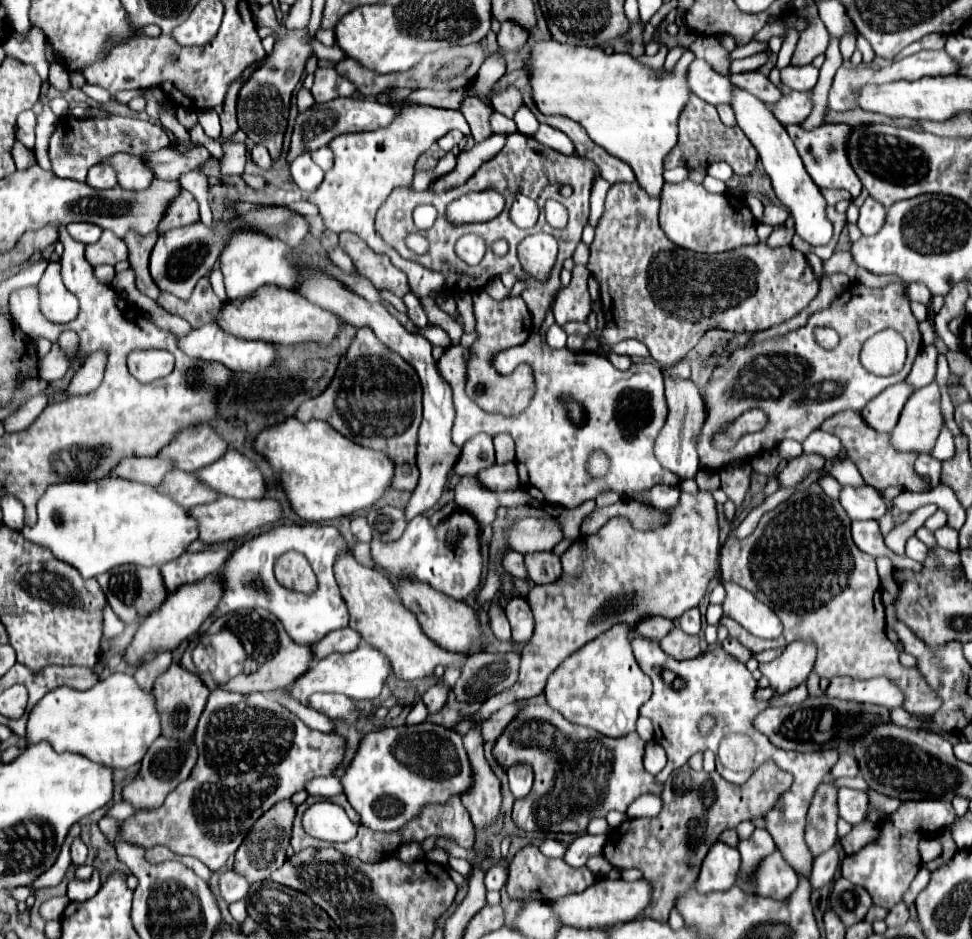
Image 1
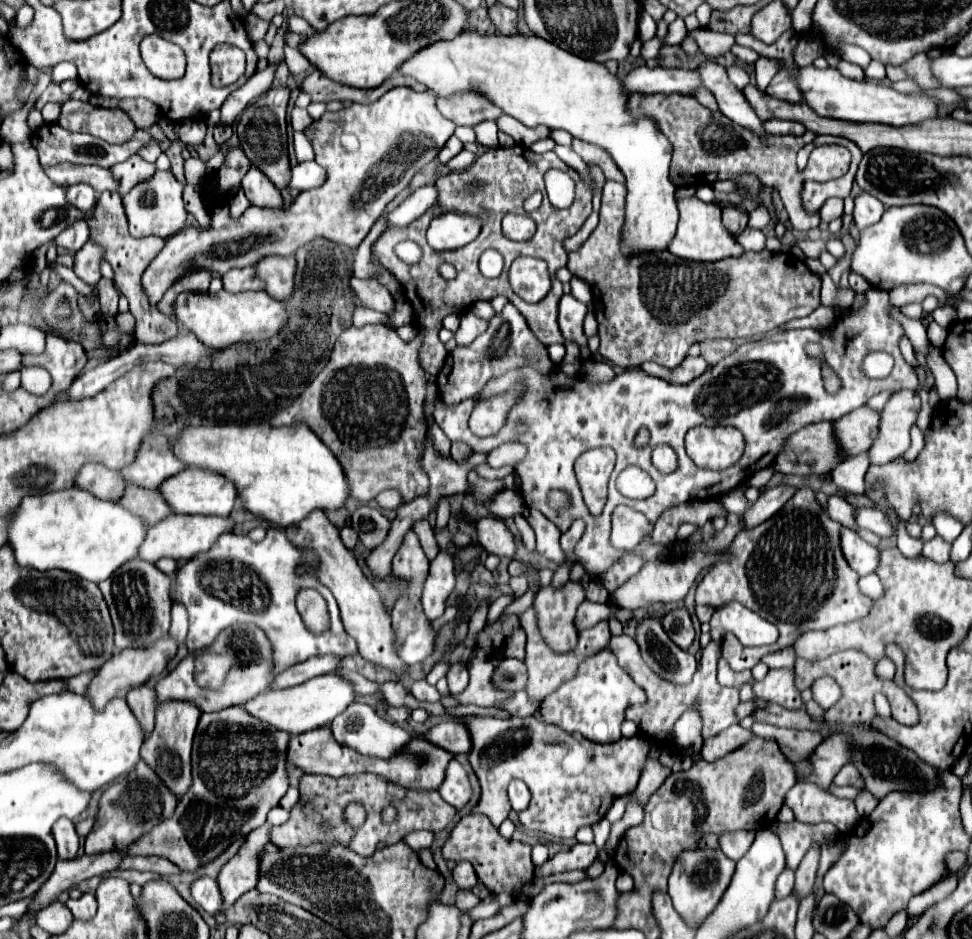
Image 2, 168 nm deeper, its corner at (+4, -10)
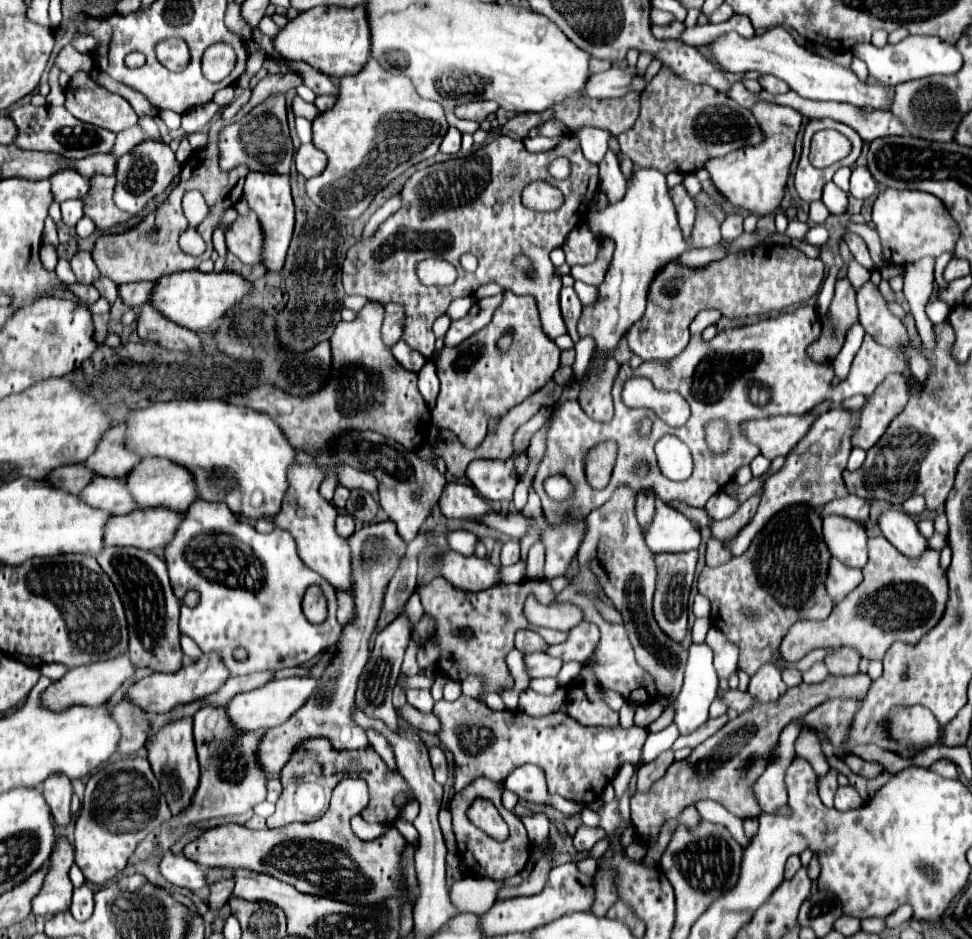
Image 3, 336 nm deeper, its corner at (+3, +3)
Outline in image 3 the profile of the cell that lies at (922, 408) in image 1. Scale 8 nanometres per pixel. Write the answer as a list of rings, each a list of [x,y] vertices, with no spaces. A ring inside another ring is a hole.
[[[887,375],[887,379],[877,387],[877,391],[867,397],[861,413],[859,413],[859,427],[853,431],[853,447],[871,449],[879,437],[885,433],[887,425],[901,413],[905,407],[911,391],[905,377]]]

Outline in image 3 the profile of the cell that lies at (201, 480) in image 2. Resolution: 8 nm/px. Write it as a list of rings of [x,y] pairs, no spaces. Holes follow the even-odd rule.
[[[151,457],[151,459],[141,459],[133,471],[125,477],[125,487],[133,495],[133,501],[137,507],[165,507],[177,513],[185,513],[185,509],[197,499],[197,487],[191,477],[191,473],[167,459]]]

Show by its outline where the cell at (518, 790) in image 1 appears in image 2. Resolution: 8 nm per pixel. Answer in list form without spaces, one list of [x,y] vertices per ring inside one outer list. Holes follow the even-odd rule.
[[[514,780],[510,786],[508,786],[508,798],[510,798],[510,804],[512,804],[512,810],[516,812],[522,812],[528,808],[528,802],[530,802],[530,790],[524,782],[520,780]]]

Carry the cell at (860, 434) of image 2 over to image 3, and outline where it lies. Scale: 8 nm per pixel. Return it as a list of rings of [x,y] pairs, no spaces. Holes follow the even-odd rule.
[[[833,407],[831,411],[819,415],[817,421],[813,423],[813,427],[809,429],[809,435],[805,435],[805,439],[801,439],[799,447],[795,447],[785,457],[785,465],[765,481],[759,511],[753,517],[753,521],[747,527],[743,527],[735,539],[725,543],[725,547],[733,555],[741,555],[751,545],[751,541],[761,531],[761,527],[765,527],[765,521],[769,521],[777,511],[783,511],[785,507],[809,505],[809,507],[819,509],[819,507],[825,507],[833,499],[847,497],[849,493],[845,489],[841,473],[849,459],[851,435],[853,435],[855,427],[857,427],[857,413],[853,413],[853,411]]]

